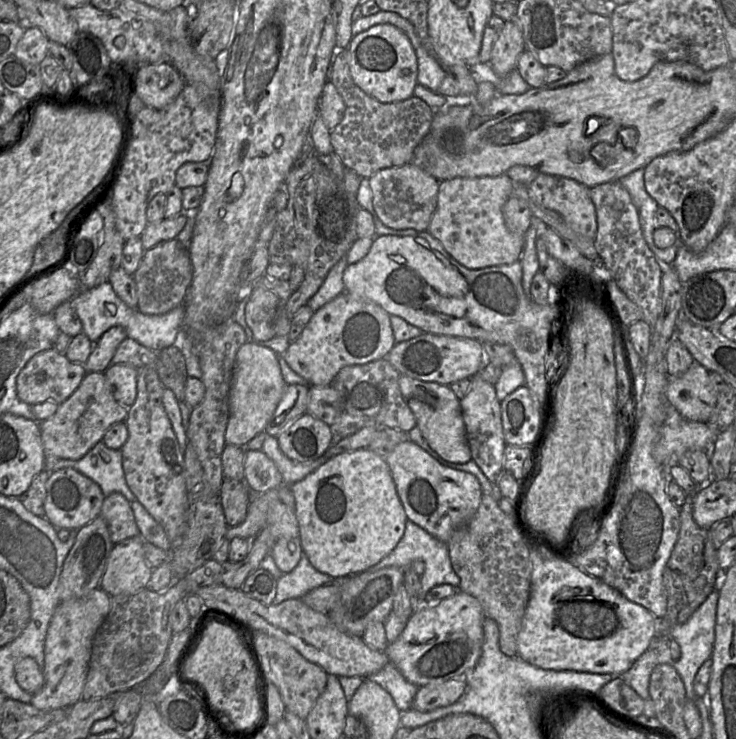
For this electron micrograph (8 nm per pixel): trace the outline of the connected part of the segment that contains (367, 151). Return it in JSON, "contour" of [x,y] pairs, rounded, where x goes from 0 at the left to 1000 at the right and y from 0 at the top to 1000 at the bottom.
{"contour":[[[457,69],[447,110],[457,118],[469,141],[463,165],[448,177],[452,207],[470,229],[482,231],[492,241],[503,241],[514,231],[560,219],[563,206],[583,181],[590,149],[573,134],[560,130],[552,135],[519,139],[488,119],[474,93],[474,69]]]}

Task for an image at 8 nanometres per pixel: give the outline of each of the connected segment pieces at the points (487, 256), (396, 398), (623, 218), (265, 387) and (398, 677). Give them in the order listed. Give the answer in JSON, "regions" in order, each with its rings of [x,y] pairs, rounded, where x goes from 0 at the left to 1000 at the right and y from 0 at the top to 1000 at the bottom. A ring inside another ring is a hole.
{"regions":[[[[689,235],[675,240],[621,240],[598,245],[594,280],[580,313],[598,326],[610,345],[640,365],[708,352],[712,319],[690,311],[682,288],[697,250],[698,246]]],[[[523,484],[466,497],[450,520],[462,536],[461,563],[448,575],[451,586],[469,593],[499,576],[537,579],[554,586],[567,571],[546,536],[542,512],[541,502]]],[[[841,245],[800,254],[800,263],[810,284],[807,332],[814,350],[838,387],[870,417],[871,432],[889,442],[897,424],[899,357],[875,325],[867,284]]],[[[332,464],[322,476],[314,512],[311,526],[311,567],[306,585],[306,599],[332,604],[351,586],[360,583],[360,578],[382,543],[389,524],[390,518],[383,509],[378,480],[367,471],[349,464]]],[[[527,897],[520,905],[499,917],[524,934],[545,963],[560,957],[569,930],[554,923],[534,899]]]]}

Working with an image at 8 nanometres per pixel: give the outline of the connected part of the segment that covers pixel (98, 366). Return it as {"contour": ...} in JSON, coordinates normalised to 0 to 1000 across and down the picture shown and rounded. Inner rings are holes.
{"contour":[[[163,441],[151,442],[141,449],[114,491],[117,503],[141,503],[152,491],[159,470],[171,457],[171,448]]]}

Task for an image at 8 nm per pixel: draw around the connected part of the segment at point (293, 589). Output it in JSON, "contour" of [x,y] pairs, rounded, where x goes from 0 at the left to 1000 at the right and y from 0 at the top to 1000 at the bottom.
{"contour":[[[412,748],[405,765],[376,785],[376,801],[370,817],[378,819],[391,811],[409,809],[418,801],[448,788],[451,782],[428,770],[417,751]]]}

